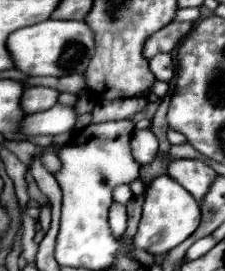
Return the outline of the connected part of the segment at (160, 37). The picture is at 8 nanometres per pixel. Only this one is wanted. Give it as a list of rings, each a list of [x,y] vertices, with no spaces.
[[[169,23],[169,25],[165,25],[163,29],[159,29],[157,33],[153,33],[145,41],[143,57],[151,59],[157,53],[169,53],[169,51],[173,51],[179,45],[179,41],[189,33],[189,29],[191,29],[191,23]]]

